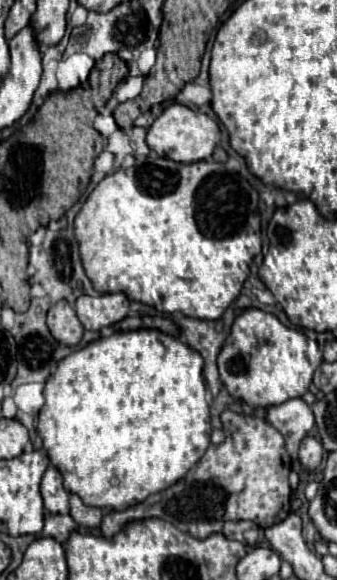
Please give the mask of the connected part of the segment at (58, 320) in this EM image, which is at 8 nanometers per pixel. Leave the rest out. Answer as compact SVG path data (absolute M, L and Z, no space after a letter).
M58 301L48 311L48 329L52 337L68 347L76 347L82 339L84 327L76 317L74 307L68 301Z

